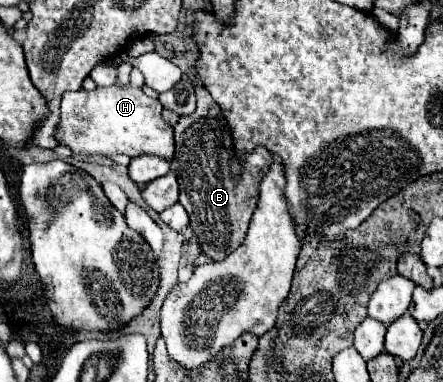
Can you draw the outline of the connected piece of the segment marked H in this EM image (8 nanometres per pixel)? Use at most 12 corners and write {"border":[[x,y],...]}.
{"border":[[126,86],[64,92],[54,138],[72,154],[172,158],[162,104]]}

